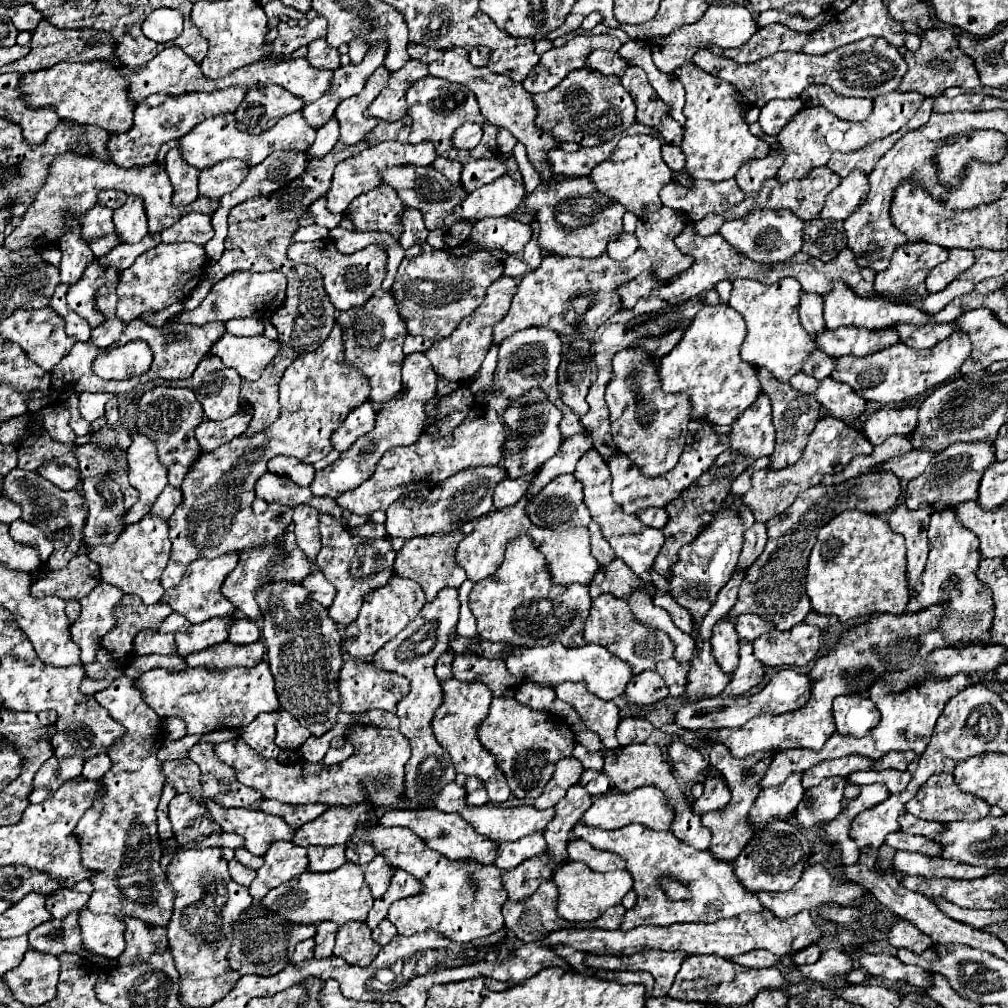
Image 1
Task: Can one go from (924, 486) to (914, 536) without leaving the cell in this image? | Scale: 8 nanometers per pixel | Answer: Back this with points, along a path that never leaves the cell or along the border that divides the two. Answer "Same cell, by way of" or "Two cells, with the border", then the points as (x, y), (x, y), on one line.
Two cells, with the border (903, 503), (909, 509), (924, 509), (930, 511), (930, 514)

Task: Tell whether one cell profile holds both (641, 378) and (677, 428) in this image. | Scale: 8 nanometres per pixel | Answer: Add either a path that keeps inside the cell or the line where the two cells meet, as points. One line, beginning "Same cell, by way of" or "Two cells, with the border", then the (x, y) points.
Same cell, by way of (657, 417)

